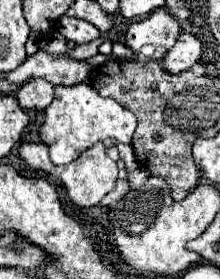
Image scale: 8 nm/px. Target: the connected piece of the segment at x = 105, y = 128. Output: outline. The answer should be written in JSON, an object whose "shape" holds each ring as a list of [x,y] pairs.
{"shape":[[[87,84],[55,86],[55,98],[45,108],[45,122],[41,126],[41,140],[49,144],[49,154],[55,164],[67,164],[79,156],[79,152],[91,148],[95,142],[117,140],[121,144],[131,144],[133,130],[137,126],[135,114],[115,102],[113,98],[103,98],[99,92]]]}

